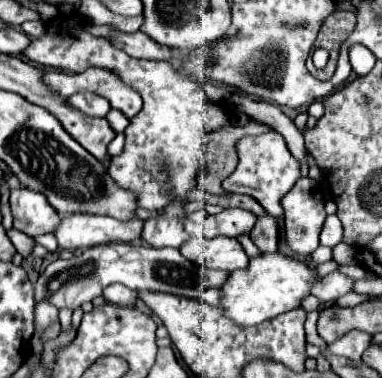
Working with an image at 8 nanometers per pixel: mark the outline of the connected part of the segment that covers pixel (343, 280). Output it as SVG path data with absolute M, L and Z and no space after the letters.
M335 271L335 273L329 273L315 283L313 295L319 297L323 303L333 303L341 295L353 291L353 285L355 285L355 281L351 277Z

